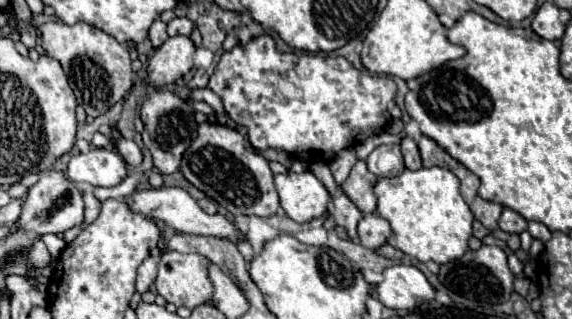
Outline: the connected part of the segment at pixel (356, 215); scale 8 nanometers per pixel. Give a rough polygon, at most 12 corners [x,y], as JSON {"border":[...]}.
{"border":[[340,194],[334,198],[334,220],[354,240],[362,212]]}

